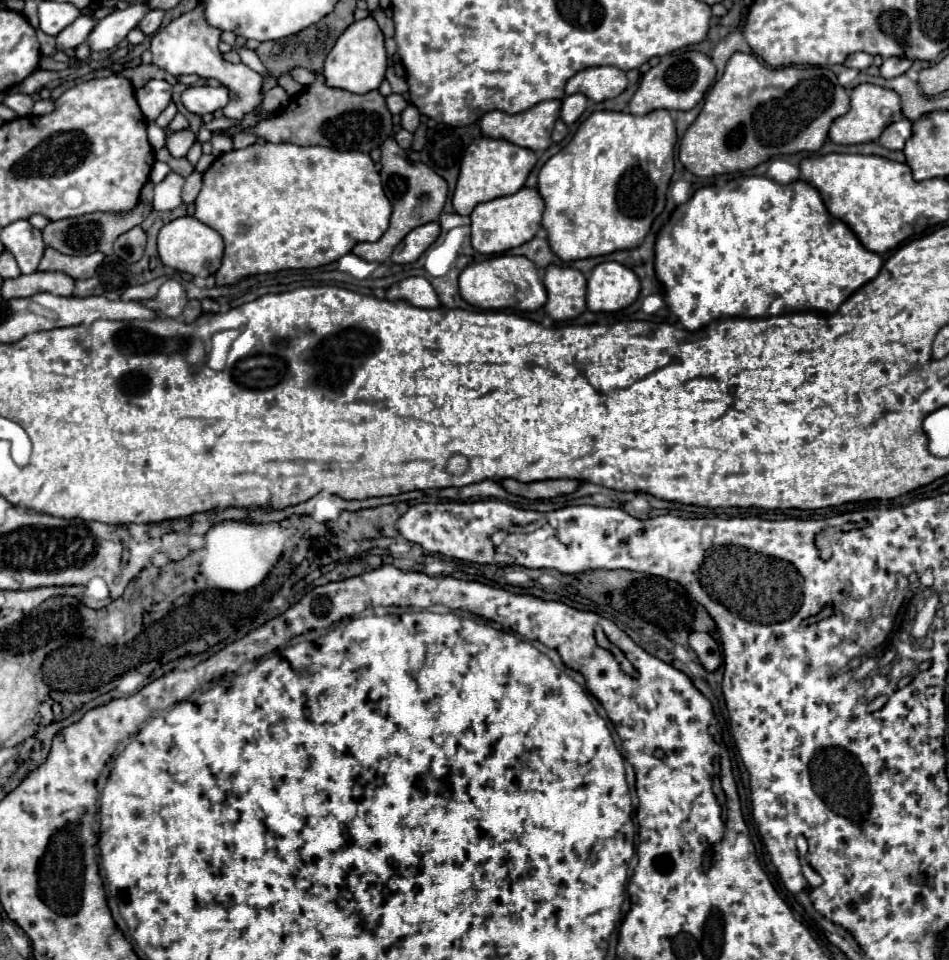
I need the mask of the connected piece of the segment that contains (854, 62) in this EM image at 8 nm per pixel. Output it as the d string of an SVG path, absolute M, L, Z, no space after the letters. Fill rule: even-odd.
M853 53L853 55L847 57L847 61L843 65L845 67L851 67L851 69L857 69L857 71L863 71L871 63L873 63L873 57L871 55L867 55L867 53Z

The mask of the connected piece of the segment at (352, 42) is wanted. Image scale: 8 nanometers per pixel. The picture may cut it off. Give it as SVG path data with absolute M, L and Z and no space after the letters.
M367 17L363 21L355 21L353 25L349 25L347 31L337 39L331 53L325 59L325 67L321 73L313 73L307 69L295 69L293 79L299 81L301 85L309 87L321 75L321 77L325 77L325 83L329 87L345 89L345 91L351 91L357 95L365 95L367 91L379 89L381 81L385 79L385 71L387 71L387 53L383 47L383 33L377 27L375 19Z

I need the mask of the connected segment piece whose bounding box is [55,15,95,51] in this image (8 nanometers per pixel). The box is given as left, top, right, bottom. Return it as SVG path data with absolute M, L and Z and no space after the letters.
M85 15L77 17L71 25L67 25L67 27L55 37L57 49L59 49L59 51L71 51L71 49L79 47L81 43L85 43L85 39L87 39L87 35L91 33L93 25L95 25L95 19L85 17Z

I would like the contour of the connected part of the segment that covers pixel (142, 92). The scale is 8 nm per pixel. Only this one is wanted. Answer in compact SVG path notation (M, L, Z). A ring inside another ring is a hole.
M153 79L145 87L135 91L135 99L139 103L143 117L147 121L155 121L171 101L171 85L167 81Z

